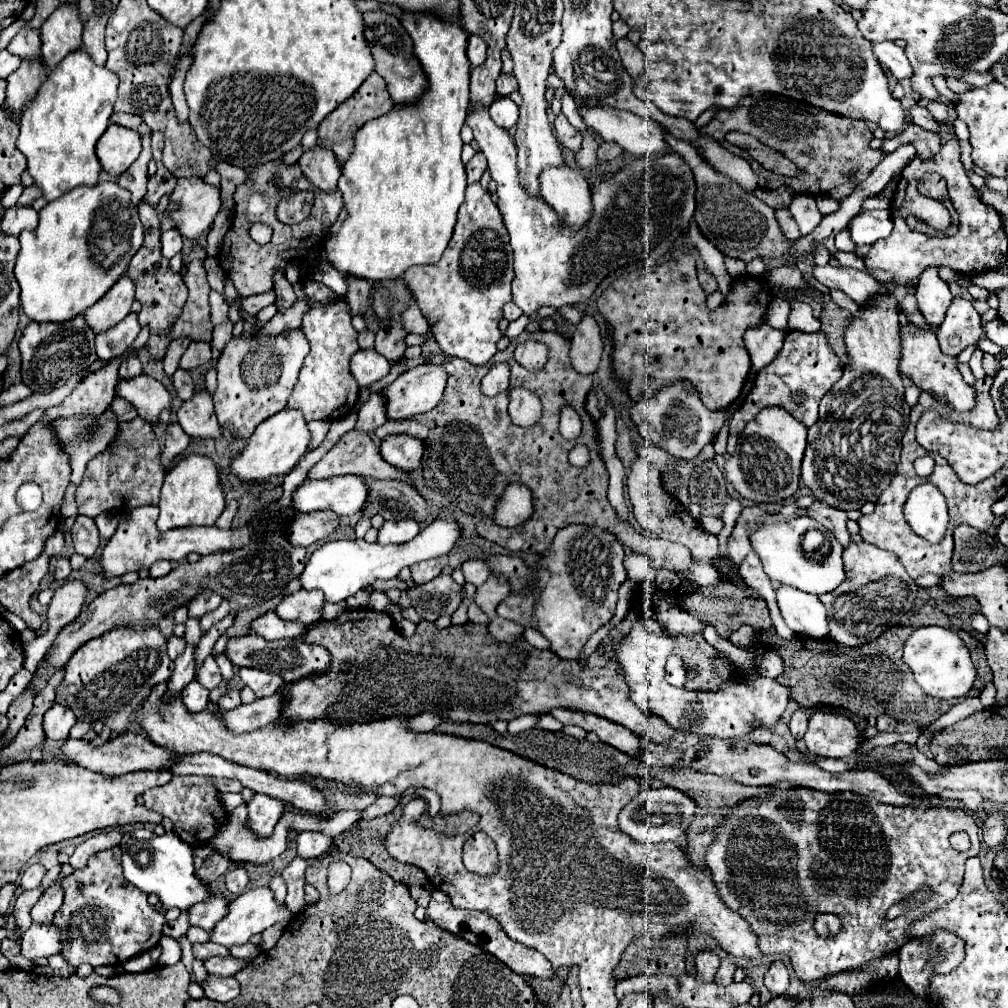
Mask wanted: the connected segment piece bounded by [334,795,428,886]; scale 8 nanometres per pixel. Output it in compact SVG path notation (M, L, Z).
M410 795L405 796L401 803L390 812L390 814L380 816L380 818L374 818L374 820L358 820L358 822L354 822L346 832L342 832L342 834L338 834L338 836L334 838L336 848L338 848L342 854L350 854L350 856L354 856L354 858L366 858L366 860L370 860L378 870L386 872L386 874L388 874L392 880L396 880L396 882L402 882L402 884L418 884L418 886L428 884L428 878L426 878L426 876L408 876L408 870L404 870L404 868L400 866L400 862L398 862L396 858L392 858L392 856L386 852L386 836L388 836L390 830L398 824L398 820L400 820L402 816L402 809L412 798Z

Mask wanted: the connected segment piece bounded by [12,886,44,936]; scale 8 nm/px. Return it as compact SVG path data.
M38 886L34 890L22 892L16 902L14 902L14 922L16 922L16 930L20 930L20 936L30 928L32 920L30 920L30 908L38 902L38 898L44 894L44 886Z

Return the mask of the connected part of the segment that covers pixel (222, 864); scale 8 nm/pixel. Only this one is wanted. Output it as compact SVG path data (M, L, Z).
M216 850L214 854L210 854L210 856L202 862L202 866L200 866L200 870L198 870L196 874L198 874L204 882L212 884L216 878L220 878L220 876L224 876L224 874L228 872L230 864L232 864L230 856Z

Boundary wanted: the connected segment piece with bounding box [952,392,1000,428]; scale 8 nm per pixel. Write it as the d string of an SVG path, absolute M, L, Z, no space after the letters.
M988 392L978 396L976 410L966 412L966 414L958 414L958 416L954 416L954 412L952 412L952 418L956 422L966 422L966 424L972 424L976 428L998 428L998 422L1000 422L996 412L994 412L992 398L990 398Z

